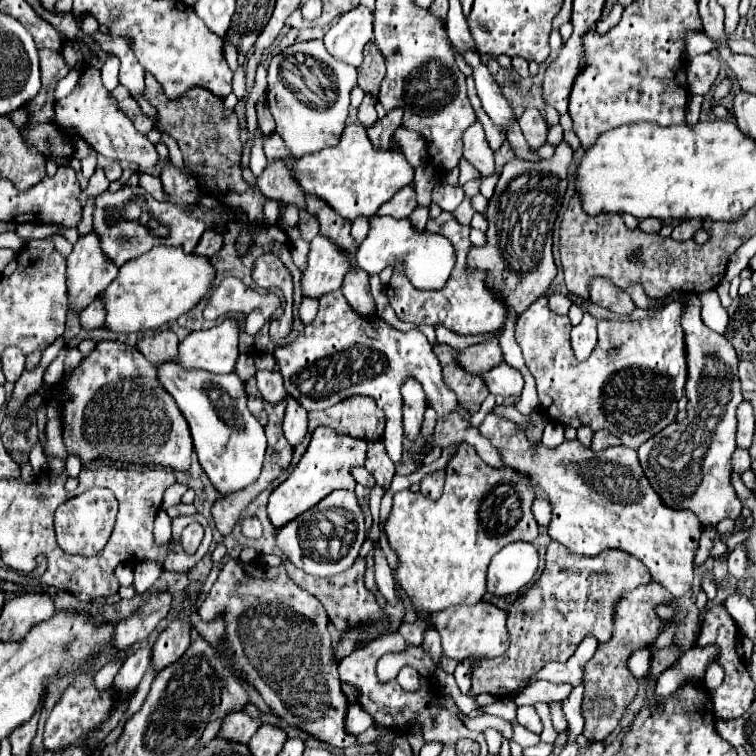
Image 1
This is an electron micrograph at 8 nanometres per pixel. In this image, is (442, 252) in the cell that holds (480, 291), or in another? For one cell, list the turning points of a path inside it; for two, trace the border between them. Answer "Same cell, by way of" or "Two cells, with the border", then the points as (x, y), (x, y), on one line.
Two cells, with the border (427, 293), (443, 290), (444, 286), (447, 286), (448, 280), (455, 270), (457, 254), (451, 239), (443, 235), (443, 233), (433, 233), (425, 228)

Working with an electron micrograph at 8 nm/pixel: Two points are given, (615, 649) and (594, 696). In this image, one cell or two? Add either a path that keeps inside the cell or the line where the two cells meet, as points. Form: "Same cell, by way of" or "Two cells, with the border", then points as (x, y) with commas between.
Same cell, by way of (606, 677)

